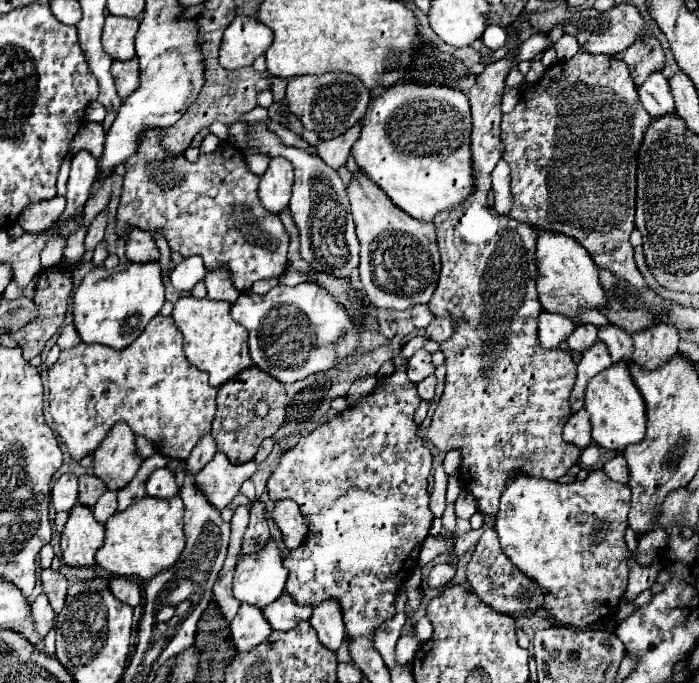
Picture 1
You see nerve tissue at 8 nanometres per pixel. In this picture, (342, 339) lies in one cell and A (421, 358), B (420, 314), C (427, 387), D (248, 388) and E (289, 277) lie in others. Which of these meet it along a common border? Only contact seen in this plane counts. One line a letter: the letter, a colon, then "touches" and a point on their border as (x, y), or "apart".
A: apart
B: apart
C: apart
D: touches (269, 374)
E: touches (292, 285)

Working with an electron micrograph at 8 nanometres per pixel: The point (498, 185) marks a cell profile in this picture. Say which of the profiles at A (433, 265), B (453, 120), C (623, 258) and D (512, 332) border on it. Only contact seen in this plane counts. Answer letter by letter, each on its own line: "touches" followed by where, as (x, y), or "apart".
A: apart
B: apart
C: touches (510, 183)
D: touches (491, 172)

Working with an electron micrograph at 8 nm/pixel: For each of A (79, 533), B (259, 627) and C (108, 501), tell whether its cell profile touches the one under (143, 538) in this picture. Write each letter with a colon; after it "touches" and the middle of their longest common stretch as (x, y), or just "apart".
A: touches (100, 545)
B: apart
C: touches (109, 516)

